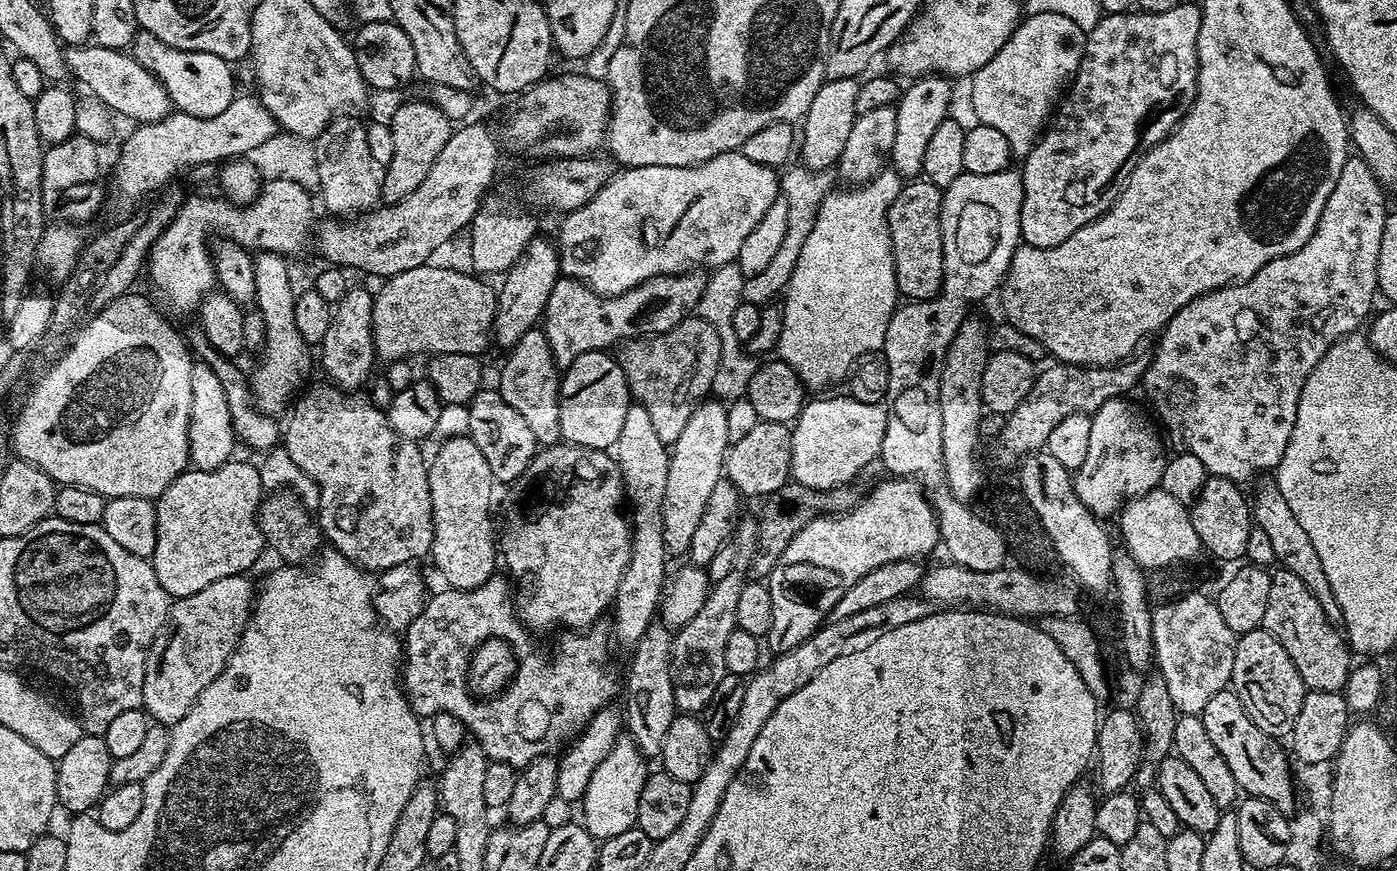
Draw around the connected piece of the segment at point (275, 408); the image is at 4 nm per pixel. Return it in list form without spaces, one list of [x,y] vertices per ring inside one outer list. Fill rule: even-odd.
[[[260,252],[255,255],[254,262],[254,304],[264,316],[265,342],[260,352],[260,364],[254,374],[251,373],[250,385],[255,407],[274,416],[303,389],[302,384],[310,370],[312,350],[295,325],[294,302],[297,295],[290,280],[287,259],[276,252]]]

